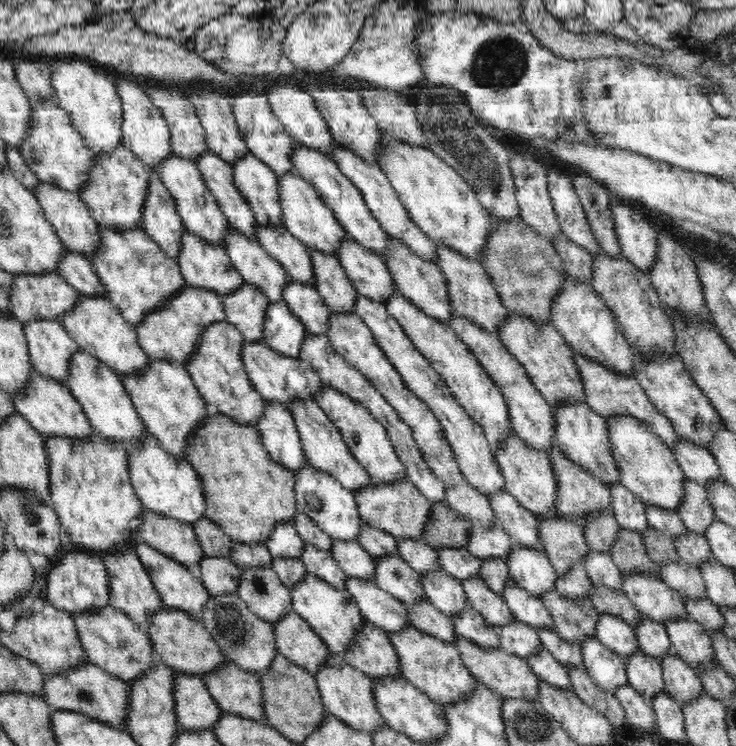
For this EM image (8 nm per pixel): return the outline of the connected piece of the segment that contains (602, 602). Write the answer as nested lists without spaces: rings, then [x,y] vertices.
[[[594,586],[588,592],[588,598],[593,602],[600,614],[610,614],[620,617],[632,628],[642,622],[641,612],[622,590],[614,590],[605,586]]]

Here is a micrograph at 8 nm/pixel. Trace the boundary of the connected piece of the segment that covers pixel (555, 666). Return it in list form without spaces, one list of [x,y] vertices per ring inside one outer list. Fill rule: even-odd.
[[[542,648],[534,656],[526,658],[526,661],[532,667],[534,674],[538,675],[539,678],[547,682],[550,686],[572,690],[570,675],[568,675],[566,666],[558,662],[546,648]]]

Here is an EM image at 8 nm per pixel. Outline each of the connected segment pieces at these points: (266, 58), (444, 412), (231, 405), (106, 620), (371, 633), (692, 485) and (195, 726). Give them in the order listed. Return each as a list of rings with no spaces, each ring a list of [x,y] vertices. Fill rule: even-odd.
[[[259,11],[250,15],[226,14],[208,22],[197,32],[194,51],[216,68],[235,75],[275,78],[278,62],[282,55],[283,43],[287,34],[269,11]]]
[[[359,294],[356,304],[354,304],[354,312],[362,317],[366,326],[372,331],[378,346],[384,351],[384,355],[400,373],[404,385],[432,409],[444,429],[446,439],[452,446],[456,462],[466,480],[486,497],[500,493],[500,490],[506,486],[506,481],[504,481],[500,465],[496,463],[496,457],[492,453],[492,448],[488,444],[482,427],[470,418],[464,407],[460,406],[446,381],[434,370],[430,361],[416,349],[400,323],[388,313],[385,303],[372,301]]]
[[[228,321],[210,322],[202,332],[200,344],[194,354],[186,360],[186,371],[194,379],[194,385],[207,404],[215,404],[220,413],[228,415],[238,424],[255,426],[264,416],[266,401],[254,388],[248,377],[248,371],[242,365],[242,344],[245,338],[242,333]]]
[[[108,605],[100,610],[84,610],[71,614],[90,663],[126,682],[132,682],[134,678],[154,668],[154,662],[158,658],[148,634],[121,610]]]
[[[364,620],[364,627],[357,635],[355,642],[348,646],[348,650],[344,652],[346,662],[353,666],[356,670],[366,673],[372,678],[398,678],[402,677],[402,669],[400,669],[400,657],[392,645],[389,634],[382,629],[376,627],[372,622]]]
[[[684,478],[684,492],[686,494],[682,506],[676,512],[690,532],[706,535],[715,522],[715,511],[708,500],[708,491],[697,482]]]
[[[174,670],[174,701],[176,701],[176,719],[186,730],[211,730],[224,713],[214,701],[206,683],[196,674],[182,674]]]

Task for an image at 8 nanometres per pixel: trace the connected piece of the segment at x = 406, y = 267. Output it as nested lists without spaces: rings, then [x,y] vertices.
[[[393,236],[388,237],[390,237],[390,250],[383,257],[383,260],[388,265],[388,271],[392,273],[392,279],[394,279],[398,292],[430,318],[435,318],[448,324],[448,320],[452,318],[453,310],[450,304],[451,299],[448,295],[446,277],[444,277],[440,267],[436,263],[424,260],[417,254],[414,254],[397,238]]]

